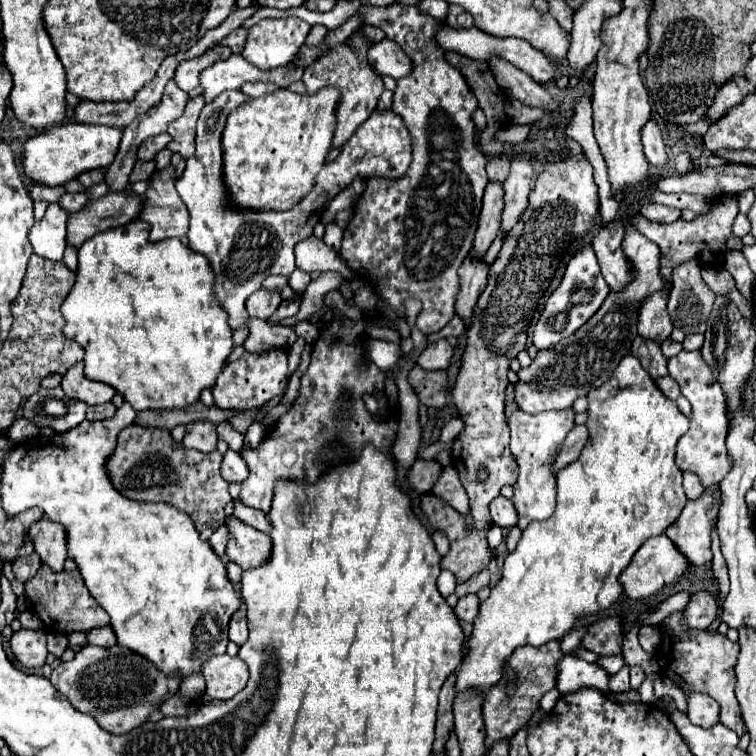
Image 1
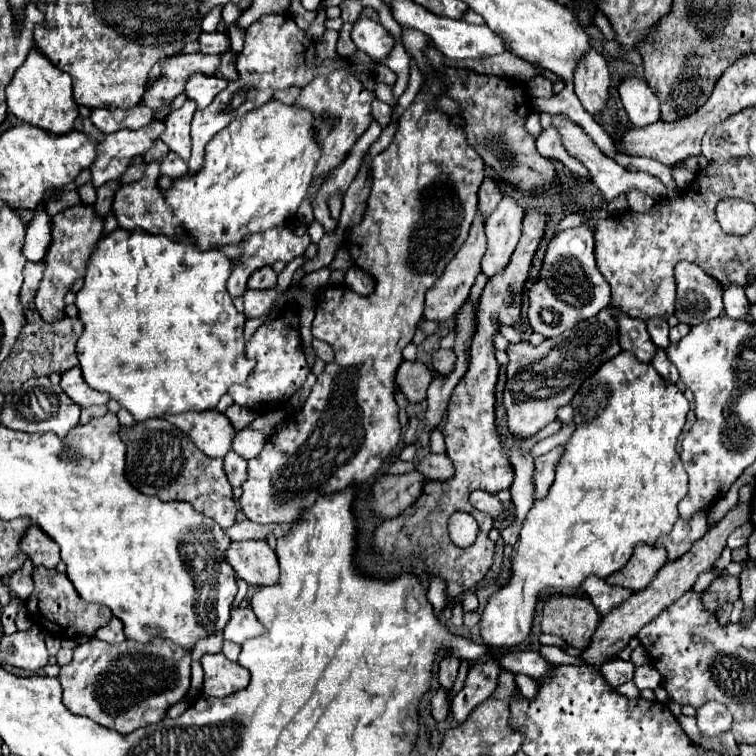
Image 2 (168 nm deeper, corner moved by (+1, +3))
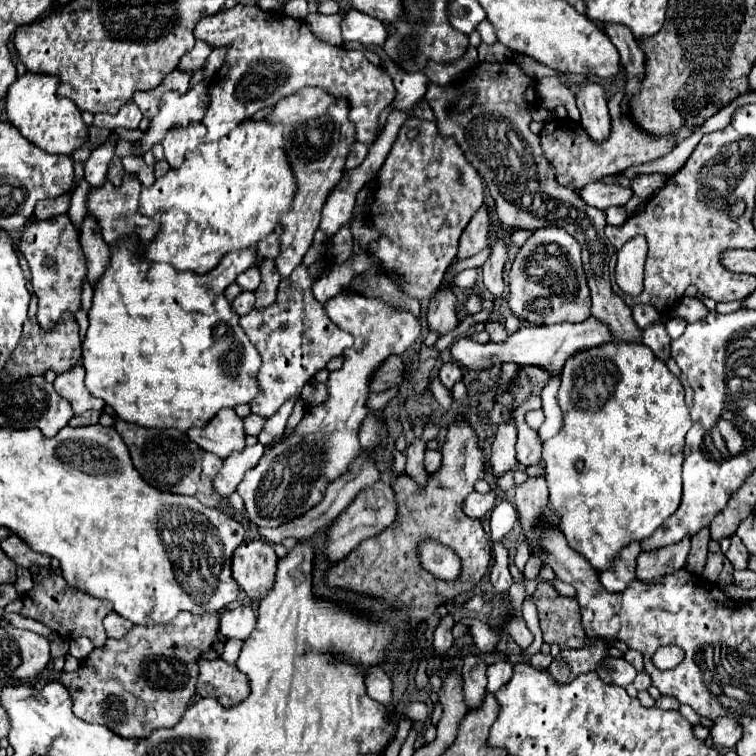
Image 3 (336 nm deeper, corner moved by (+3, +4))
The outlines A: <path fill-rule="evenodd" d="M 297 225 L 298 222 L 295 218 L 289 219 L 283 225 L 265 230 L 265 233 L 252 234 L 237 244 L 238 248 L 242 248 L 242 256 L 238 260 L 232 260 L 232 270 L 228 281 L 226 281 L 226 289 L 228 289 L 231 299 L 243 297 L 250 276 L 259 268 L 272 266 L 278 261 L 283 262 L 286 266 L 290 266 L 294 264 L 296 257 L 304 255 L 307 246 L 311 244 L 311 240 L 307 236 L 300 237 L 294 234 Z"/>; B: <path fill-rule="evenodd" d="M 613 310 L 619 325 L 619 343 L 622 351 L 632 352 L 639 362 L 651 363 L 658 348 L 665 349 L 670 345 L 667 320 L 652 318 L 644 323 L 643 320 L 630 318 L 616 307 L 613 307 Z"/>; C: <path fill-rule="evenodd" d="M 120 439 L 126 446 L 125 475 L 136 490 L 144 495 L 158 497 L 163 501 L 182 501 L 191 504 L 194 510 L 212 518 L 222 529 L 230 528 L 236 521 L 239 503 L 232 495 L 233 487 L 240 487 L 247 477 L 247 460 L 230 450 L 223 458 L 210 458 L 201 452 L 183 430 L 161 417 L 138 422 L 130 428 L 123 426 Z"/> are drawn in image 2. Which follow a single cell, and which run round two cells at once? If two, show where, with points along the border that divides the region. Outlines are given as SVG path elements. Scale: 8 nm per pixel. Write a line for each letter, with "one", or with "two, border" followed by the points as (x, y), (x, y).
A: one
B: two, border (646, 323), (651, 341), (657, 348)
C: two, border (223, 458), (223, 472), (232, 487)

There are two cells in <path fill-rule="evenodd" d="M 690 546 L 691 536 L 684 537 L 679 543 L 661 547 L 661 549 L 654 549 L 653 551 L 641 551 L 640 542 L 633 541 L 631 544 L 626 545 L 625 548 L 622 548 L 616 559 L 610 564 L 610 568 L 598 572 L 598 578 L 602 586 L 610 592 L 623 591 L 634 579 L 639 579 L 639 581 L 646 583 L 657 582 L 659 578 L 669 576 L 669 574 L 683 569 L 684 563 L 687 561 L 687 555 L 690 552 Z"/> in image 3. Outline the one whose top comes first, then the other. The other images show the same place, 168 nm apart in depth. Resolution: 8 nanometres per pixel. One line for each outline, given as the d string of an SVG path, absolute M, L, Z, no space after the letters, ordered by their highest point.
M691 536L679 543L653 551L641 551L637 557L636 579L646 583L657 582L659 578L683 569L690 552Z
M633 541L622 548L610 564L610 568L598 572L602 586L610 592L623 591L628 584L636 579L637 557L641 553L640 542Z

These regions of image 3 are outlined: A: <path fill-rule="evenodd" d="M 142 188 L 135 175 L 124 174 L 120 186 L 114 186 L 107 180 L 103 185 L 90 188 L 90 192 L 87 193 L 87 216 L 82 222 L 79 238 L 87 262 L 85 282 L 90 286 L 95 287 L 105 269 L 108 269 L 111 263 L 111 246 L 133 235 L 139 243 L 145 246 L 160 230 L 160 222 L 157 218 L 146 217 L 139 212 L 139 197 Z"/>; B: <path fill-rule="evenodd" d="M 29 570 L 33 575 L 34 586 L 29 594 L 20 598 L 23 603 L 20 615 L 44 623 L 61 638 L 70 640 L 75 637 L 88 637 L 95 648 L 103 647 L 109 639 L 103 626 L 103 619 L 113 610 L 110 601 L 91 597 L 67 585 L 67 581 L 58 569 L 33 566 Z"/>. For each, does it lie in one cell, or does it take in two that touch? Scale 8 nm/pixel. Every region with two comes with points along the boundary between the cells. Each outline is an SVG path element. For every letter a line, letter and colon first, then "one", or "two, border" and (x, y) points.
A: two, border (87, 214), (94, 219), (101, 236), (111, 245)
B: one

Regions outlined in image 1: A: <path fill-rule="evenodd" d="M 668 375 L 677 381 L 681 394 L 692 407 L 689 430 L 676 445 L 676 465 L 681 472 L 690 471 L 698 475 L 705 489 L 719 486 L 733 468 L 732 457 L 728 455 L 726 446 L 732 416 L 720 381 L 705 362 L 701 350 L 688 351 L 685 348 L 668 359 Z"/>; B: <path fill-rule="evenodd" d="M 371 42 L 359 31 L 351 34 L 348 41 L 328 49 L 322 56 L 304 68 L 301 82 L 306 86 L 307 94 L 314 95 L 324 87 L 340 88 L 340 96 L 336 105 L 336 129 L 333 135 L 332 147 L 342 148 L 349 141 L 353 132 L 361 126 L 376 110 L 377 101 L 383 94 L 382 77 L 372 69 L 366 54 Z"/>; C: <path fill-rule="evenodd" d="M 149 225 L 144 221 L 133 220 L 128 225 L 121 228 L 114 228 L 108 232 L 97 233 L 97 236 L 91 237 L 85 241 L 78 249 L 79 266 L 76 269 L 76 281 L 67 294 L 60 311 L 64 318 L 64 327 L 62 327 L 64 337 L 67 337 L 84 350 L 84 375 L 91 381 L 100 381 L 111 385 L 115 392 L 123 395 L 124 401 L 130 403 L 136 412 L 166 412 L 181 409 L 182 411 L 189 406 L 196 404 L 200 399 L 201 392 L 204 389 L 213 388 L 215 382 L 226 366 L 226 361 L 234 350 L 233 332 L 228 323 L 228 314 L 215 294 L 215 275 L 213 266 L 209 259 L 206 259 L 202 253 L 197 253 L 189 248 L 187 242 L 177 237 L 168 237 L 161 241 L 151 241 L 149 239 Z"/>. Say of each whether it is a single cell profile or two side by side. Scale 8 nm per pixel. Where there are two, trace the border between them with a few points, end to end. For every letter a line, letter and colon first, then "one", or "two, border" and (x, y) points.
A: one
B: one
C: one

